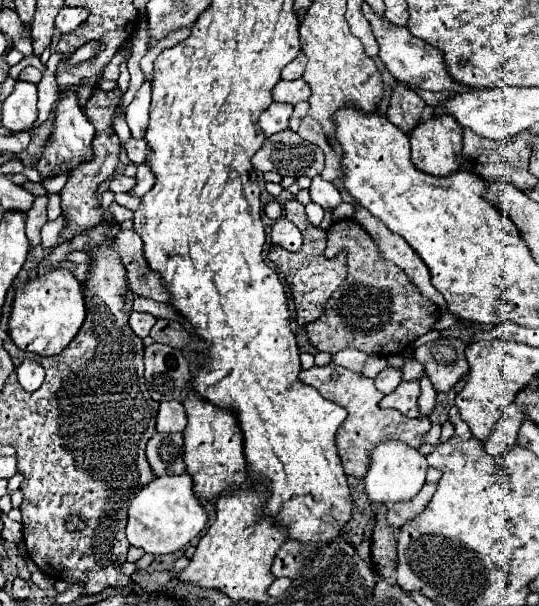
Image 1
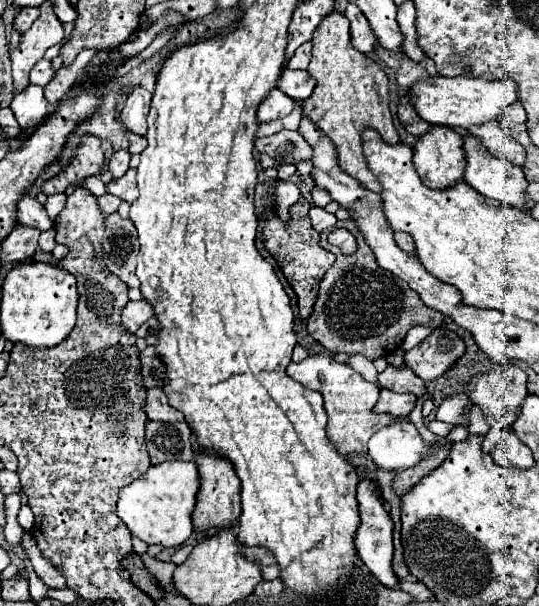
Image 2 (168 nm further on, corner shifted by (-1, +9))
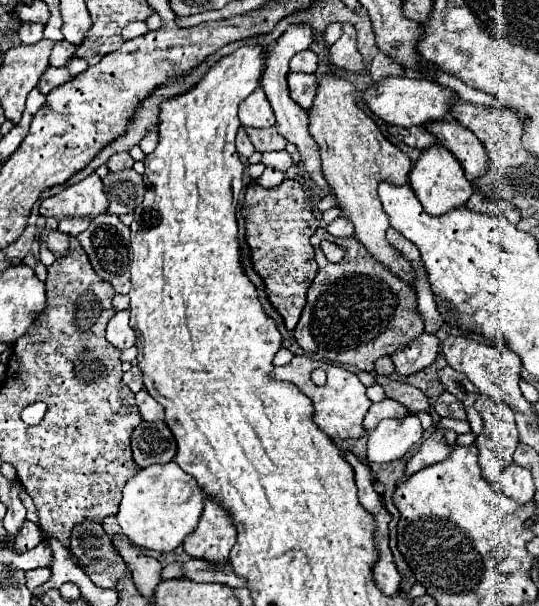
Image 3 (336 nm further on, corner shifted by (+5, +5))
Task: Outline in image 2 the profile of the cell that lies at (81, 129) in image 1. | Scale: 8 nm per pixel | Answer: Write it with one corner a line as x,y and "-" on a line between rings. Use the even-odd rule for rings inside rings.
92,135
82,137
82,145
78,147
78,157
54,179
46,181
42,191
44,195
64,193
68,187
84,187
84,179
92,175
100,175
104,167
104,151
100,147
100,139

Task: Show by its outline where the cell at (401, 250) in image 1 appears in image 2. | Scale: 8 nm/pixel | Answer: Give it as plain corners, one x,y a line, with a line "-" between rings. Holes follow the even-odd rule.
396,231
394,232
394,239
397,245
403,250
407,251
408,253
412,253
412,255
416,254
415,243
412,239
411,235
408,233

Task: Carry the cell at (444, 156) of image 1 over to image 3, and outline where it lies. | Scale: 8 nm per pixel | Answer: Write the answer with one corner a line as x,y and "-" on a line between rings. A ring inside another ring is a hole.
436,143
430,149
422,151
422,155
414,163
408,177
410,177
410,185
416,193
416,197
420,199
422,207
432,215
440,215
440,213
444,213
452,207
464,205
468,201
468,197
472,195
472,191
474,191
472,183
468,183
468,179
464,175
464,169
456,161
456,157
446,147
442,147
440,143

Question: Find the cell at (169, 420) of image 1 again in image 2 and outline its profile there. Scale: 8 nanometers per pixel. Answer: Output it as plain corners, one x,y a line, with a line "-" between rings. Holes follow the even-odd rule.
160,387
148,389
146,393
146,407
144,407
148,419
152,421
162,421
162,423
170,423
170,421
180,421
184,419
184,415
168,405
166,393

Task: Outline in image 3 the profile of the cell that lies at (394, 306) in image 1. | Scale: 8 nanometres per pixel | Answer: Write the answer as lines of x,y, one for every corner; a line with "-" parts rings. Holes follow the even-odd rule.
320,227
312,235
312,245
316,249
318,275
308,289
302,317
294,329
294,337
304,351
318,353
332,363
372,371
378,357
392,355
398,347
412,343
424,333
424,319
416,315
418,295
414,287
396,279
396,275
390,275
356,237
332,237
-
322,239
334,241
346,249
344,259
338,265
328,265
328,259
320,249

